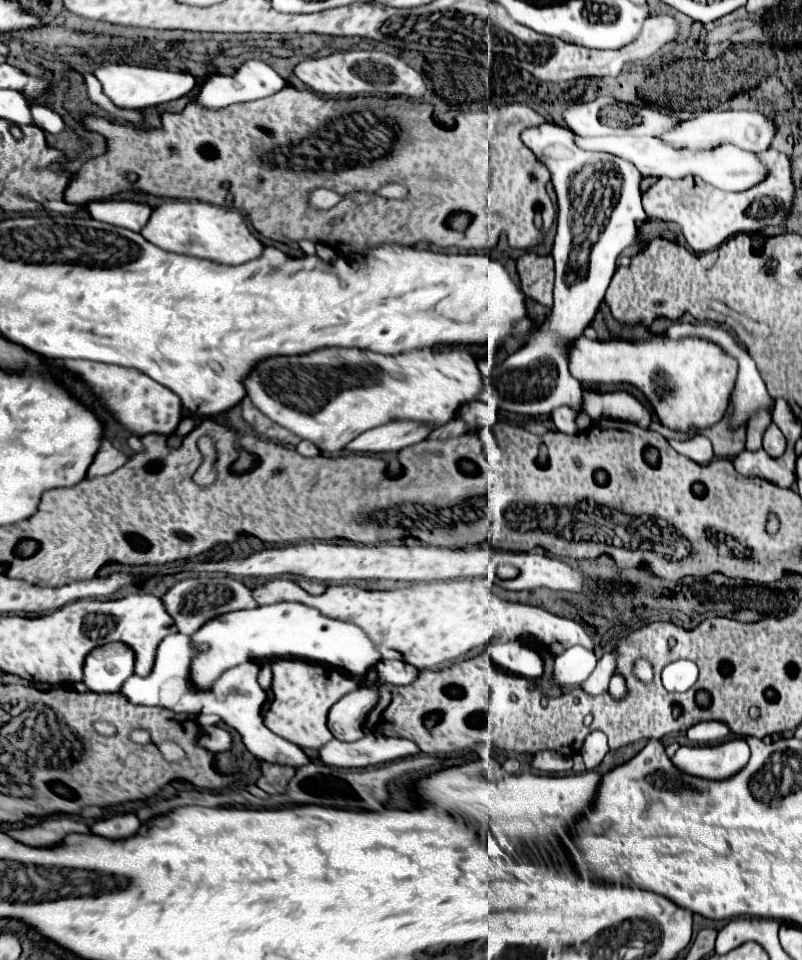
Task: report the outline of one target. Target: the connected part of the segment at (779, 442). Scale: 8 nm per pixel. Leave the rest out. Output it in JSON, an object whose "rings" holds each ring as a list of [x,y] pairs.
{"rings":[[[772,422],[764,434],[764,450],[772,456],[772,458],[778,458],[784,454],[786,450],[786,440],[784,440],[784,434],[780,432],[780,428],[776,428],[776,424]]]}

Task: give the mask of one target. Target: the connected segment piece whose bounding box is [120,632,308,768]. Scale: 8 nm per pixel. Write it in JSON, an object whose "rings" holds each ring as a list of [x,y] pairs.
{"rings":[[[178,632],[170,634],[158,646],[156,664],[154,664],[152,674],[148,678],[138,678],[136,674],[132,674],[126,680],[126,684],[120,688],[120,692],[132,704],[138,704],[138,706],[160,706],[160,708],[168,708],[174,712],[186,712],[186,714],[196,714],[196,716],[198,714],[216,714],[230,728],[234,728],[242,734],[246,748],[258,760],[280,764],[280,758],[284,758],[284,764],[288,764],[292,768],[298,768],[300,764],[308,764],[306,754],[300,748],[296,748],[292,742],[276,736],[274,732],[270,732],[264,726],[260,706],[266,700],[266,692],[256,682],[258,664],[246,662],[246,664],[234,666],[220,676],[220,680],[214,684],[214,688],[210,692],[198,692],[198,690],[194,690],[194,686],[190,682],[190,674],[188,674],[190,660],[192,660],[190,638],[184,634],[178,634]]]}

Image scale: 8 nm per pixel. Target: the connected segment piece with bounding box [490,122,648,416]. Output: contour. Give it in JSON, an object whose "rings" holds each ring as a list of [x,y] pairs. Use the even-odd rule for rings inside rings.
{"rings":[[[552,122],[526,128],[520,134],[520,140],[534,152],[540,164],[548,168],[550,182],[556,192],[558,218],[552,246],[556,262],[554,308],[544,322],[544,332],[536,336],[536,366],[534,350],[518,350],[502,364],[504,388],[496,384],[496,374],[500,374],[500,370],[492,372],[490,382],[498,394],[496,404],[508,412],[536,416],[550,414],[558,406],[570,406],[580,412],[586,386],[568,372],[564,348],[568,348],[568,340],[580,336],[596,316],[620,252],[638,244],[636,224],[648,220],[646,212],[642,212],[644,208],[640,200],[642,174],[630,162],[612,154],[580,150],[574,144],[574,134]]]}

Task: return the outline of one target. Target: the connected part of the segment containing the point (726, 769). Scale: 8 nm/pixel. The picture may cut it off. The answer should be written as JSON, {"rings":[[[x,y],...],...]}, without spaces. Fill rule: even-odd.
{"rings":[[[734,738],[718,746],[680,746],[672,762],[688,774],[722,780],[744,768],[748,756],[750,750],[746,738]]]}

